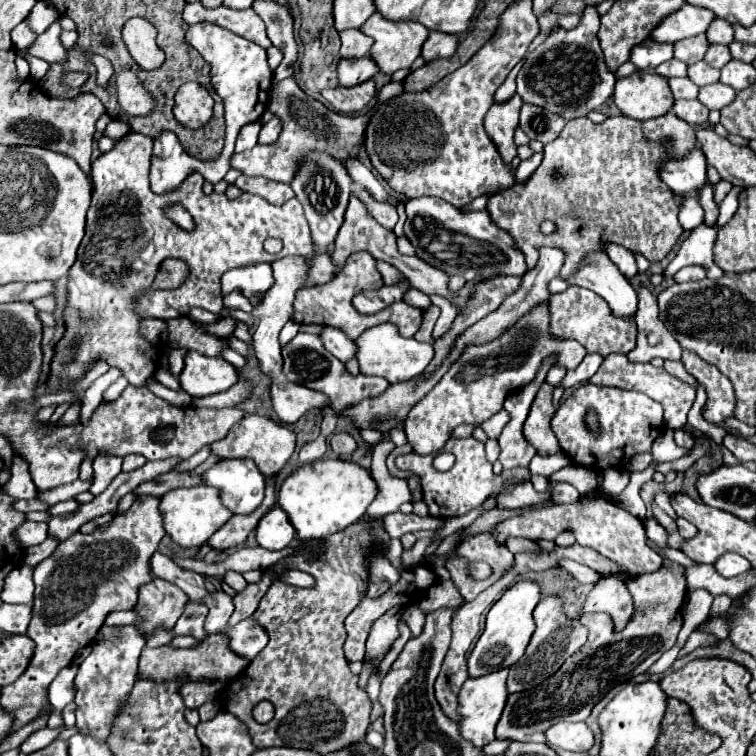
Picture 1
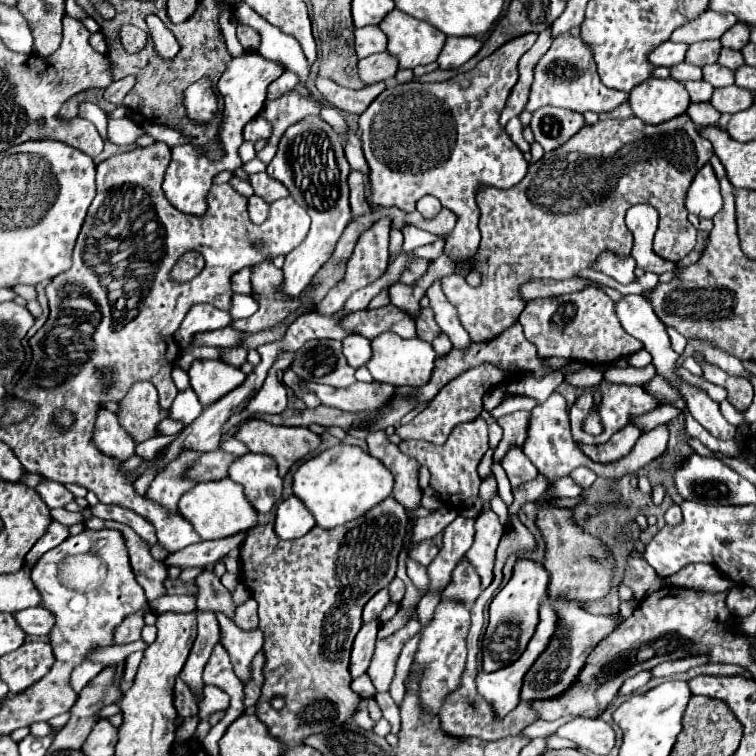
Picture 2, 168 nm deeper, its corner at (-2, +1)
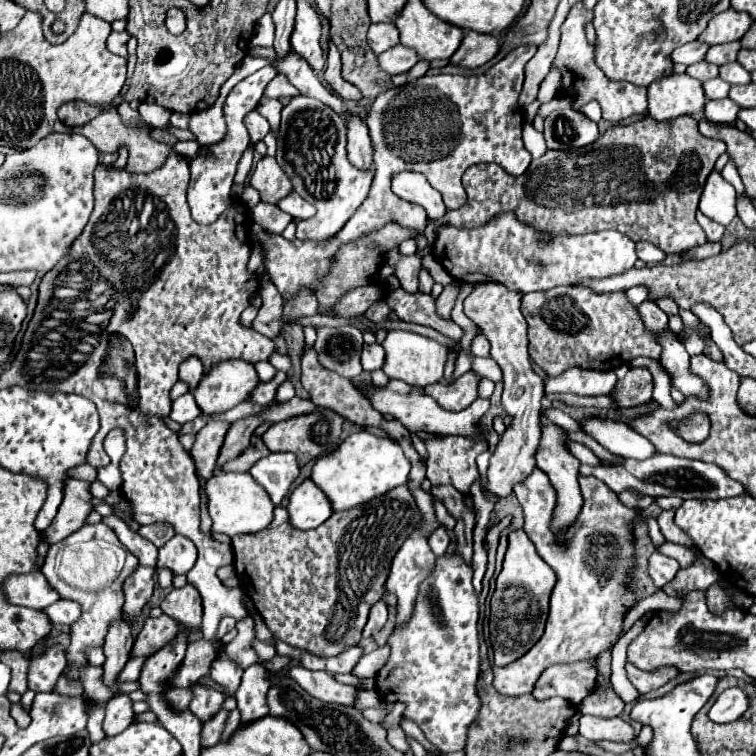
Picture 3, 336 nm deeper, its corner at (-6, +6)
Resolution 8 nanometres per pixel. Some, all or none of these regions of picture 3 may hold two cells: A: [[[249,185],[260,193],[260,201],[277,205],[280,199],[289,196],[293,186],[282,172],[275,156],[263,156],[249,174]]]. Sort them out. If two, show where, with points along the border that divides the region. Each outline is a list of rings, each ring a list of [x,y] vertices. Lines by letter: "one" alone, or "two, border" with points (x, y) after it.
A: one

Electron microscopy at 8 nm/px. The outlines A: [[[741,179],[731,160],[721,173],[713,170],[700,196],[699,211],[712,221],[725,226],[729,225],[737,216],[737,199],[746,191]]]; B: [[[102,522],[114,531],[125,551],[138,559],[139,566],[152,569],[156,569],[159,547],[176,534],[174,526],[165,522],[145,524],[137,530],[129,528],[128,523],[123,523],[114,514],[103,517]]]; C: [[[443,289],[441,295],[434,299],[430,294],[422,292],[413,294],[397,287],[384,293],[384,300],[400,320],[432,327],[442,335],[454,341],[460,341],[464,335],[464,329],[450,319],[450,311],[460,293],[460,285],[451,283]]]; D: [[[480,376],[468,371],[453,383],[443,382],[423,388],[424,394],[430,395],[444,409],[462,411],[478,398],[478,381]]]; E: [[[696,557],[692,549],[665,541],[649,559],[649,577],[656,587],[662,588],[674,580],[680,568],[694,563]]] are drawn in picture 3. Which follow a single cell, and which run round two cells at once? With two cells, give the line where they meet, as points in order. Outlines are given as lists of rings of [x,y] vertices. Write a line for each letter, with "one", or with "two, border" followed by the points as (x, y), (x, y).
A: two, border (721, 173), (721, 176), (734, 188), (737, 198)
B: two, border (137, 530), (138, 533), (150, 540), (158, 548)
C: two, border (436, 299), (436, 310), (442, 316), (449, 318)
D: one
E: two, border (657, 552), (659, 551), (672, 557), (680, 567)

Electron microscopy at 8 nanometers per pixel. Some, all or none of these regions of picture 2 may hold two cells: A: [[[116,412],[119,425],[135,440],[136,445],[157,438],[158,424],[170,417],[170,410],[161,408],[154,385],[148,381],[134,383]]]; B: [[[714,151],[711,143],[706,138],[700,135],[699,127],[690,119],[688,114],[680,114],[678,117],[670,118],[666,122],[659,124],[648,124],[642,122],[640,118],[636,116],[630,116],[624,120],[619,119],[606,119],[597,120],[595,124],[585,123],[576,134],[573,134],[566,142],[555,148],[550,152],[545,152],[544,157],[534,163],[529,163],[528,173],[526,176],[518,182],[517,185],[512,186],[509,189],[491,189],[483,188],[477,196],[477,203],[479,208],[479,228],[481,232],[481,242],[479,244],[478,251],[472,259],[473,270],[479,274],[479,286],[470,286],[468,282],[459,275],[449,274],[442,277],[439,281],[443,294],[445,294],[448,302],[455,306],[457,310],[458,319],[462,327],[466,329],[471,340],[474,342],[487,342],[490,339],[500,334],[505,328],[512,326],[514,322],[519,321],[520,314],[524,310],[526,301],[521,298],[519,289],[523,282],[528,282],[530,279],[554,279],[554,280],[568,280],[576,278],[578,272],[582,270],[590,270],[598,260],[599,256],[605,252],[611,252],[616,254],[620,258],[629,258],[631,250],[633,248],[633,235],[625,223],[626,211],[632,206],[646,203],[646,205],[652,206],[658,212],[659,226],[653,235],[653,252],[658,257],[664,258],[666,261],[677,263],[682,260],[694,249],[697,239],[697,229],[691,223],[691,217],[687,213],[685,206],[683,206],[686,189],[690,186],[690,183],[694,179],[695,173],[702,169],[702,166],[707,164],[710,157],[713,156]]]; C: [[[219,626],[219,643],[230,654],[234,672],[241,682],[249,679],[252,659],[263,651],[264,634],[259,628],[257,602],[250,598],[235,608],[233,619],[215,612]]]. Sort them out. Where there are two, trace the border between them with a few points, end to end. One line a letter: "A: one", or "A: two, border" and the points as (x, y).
A: one
B: one
C: two, border (232, 621), (242, 628), (258, 627)

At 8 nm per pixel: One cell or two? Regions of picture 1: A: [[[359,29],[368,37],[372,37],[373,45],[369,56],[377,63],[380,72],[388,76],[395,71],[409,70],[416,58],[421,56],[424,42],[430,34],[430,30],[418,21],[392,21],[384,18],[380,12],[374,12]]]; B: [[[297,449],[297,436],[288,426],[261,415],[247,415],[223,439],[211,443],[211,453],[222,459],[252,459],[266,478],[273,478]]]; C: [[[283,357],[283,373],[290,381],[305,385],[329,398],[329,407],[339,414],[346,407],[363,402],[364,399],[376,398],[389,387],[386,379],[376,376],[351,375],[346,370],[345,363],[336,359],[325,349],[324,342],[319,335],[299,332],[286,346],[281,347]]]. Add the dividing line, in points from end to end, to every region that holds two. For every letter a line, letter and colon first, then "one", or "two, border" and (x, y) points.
A: one
B: one
C: one

